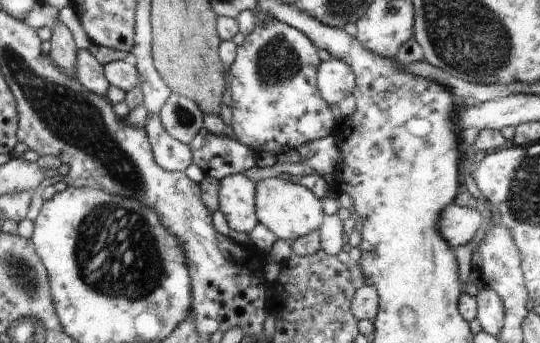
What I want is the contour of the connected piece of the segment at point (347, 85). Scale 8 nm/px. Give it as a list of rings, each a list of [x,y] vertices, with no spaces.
[[[331,59],[318,67],[317,84],[323,99],[330,105],[339,105],[354,93],[357,77],[343,60]]]

